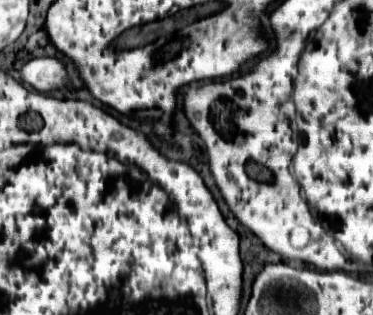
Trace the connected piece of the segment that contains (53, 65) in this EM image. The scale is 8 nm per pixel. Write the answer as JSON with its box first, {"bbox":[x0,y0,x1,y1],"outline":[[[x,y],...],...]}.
{"bbox":[20,57,68,93],"outline":[[[40,57],[40,59],[30,59],[28,63],[22,65],[20,69],[22,81],[34,87],[40,93],[60,89],[68,83],[66,69],[62,61],[52,59],[52,57]]]}

